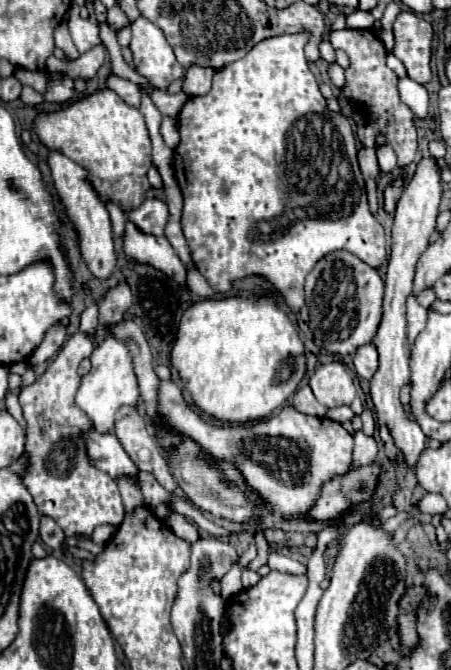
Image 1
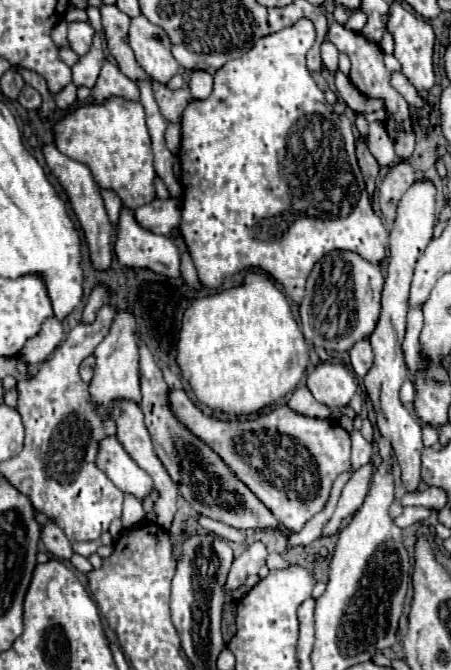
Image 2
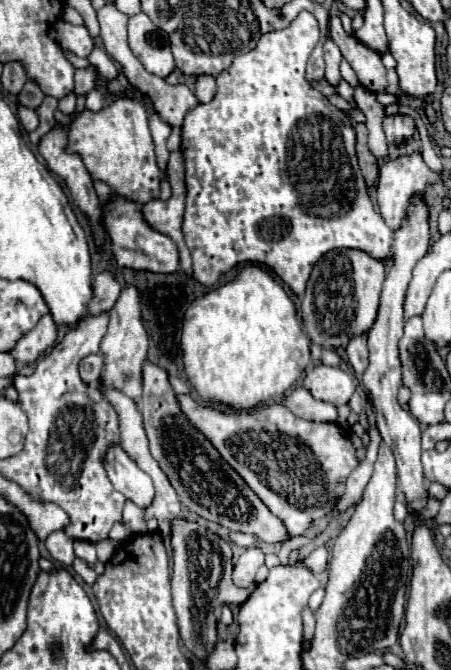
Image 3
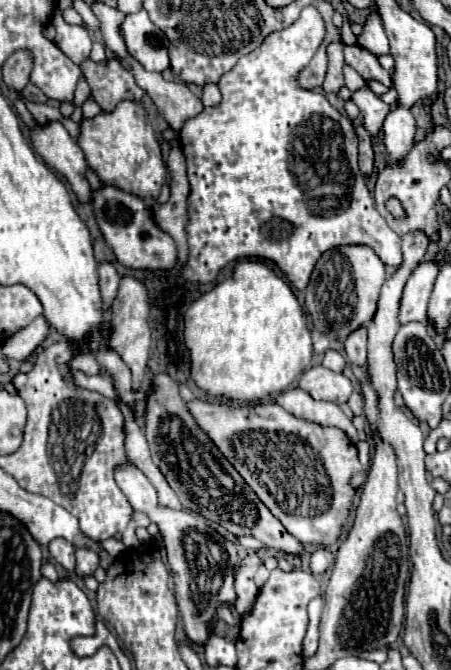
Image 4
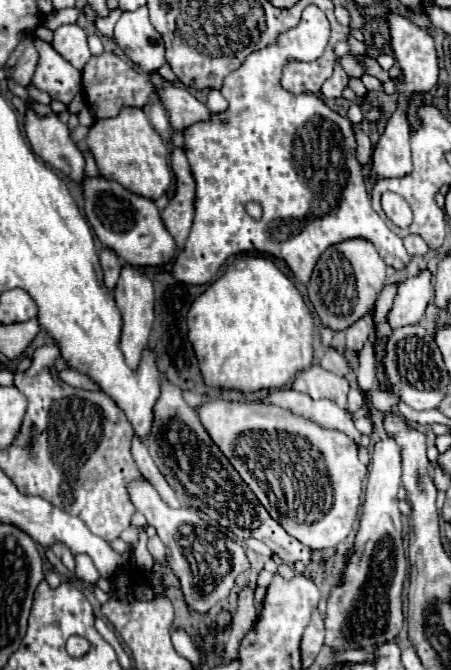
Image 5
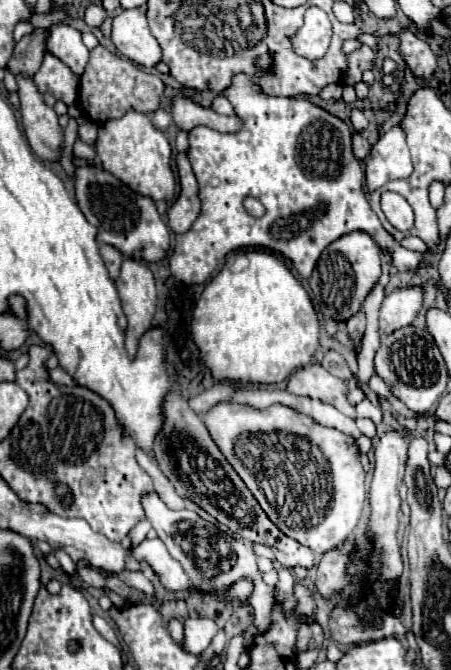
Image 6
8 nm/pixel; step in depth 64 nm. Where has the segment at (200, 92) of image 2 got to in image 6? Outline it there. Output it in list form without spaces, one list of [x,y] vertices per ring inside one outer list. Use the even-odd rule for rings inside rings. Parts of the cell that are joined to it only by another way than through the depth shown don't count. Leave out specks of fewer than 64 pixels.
[[[216,96],[212,102],[211,108],[220,115],[232,116],[232,114],[234,114],[232,104],[230,104],[228,99],[224,96]]]

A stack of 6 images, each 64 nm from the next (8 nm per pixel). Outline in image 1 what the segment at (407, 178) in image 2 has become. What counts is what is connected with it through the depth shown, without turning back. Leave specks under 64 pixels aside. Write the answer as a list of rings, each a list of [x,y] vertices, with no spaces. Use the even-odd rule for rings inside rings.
[[[394,182],[392,186],[386,188],[386,192],[384,192],[384,208],[386,208],[386,212],[394,212],[402,188],[404,188],[404,182]]]

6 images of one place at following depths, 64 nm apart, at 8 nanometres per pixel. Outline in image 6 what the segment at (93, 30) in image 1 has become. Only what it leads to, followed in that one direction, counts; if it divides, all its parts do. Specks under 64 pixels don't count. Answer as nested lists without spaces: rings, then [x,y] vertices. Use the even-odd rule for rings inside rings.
[[[60,24],[50,30],[50,38],[46,42],[48,52],[52,52],[56,58],[60,58],[66,66],[72,68],[76,76],[80,76],[88,64],[88,48],[82,42],[82,34],[68,26]]]

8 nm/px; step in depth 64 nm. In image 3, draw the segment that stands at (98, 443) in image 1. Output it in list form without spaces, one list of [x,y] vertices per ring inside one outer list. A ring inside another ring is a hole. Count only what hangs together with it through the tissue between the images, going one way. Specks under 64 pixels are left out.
[[[112,444],[104,456],[104,468],[114,488],[122,492],[128,500],[138,504],[140,508],[148,508],[154,500],[152,478],[136,466],[134,460],[120,448],[120,444]]]

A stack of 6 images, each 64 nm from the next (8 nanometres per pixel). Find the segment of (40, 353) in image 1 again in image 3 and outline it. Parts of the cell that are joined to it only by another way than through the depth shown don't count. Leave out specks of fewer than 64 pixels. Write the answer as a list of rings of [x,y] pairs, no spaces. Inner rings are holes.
[[[50,314],[42,316],[38,326],[34,330],[30,330],[18,344],[16,348],[10,352],[18,362],[34,362],[38,360],[46,350],[50,350],[56,344],[58,338],[58,326],[52,320]]]

